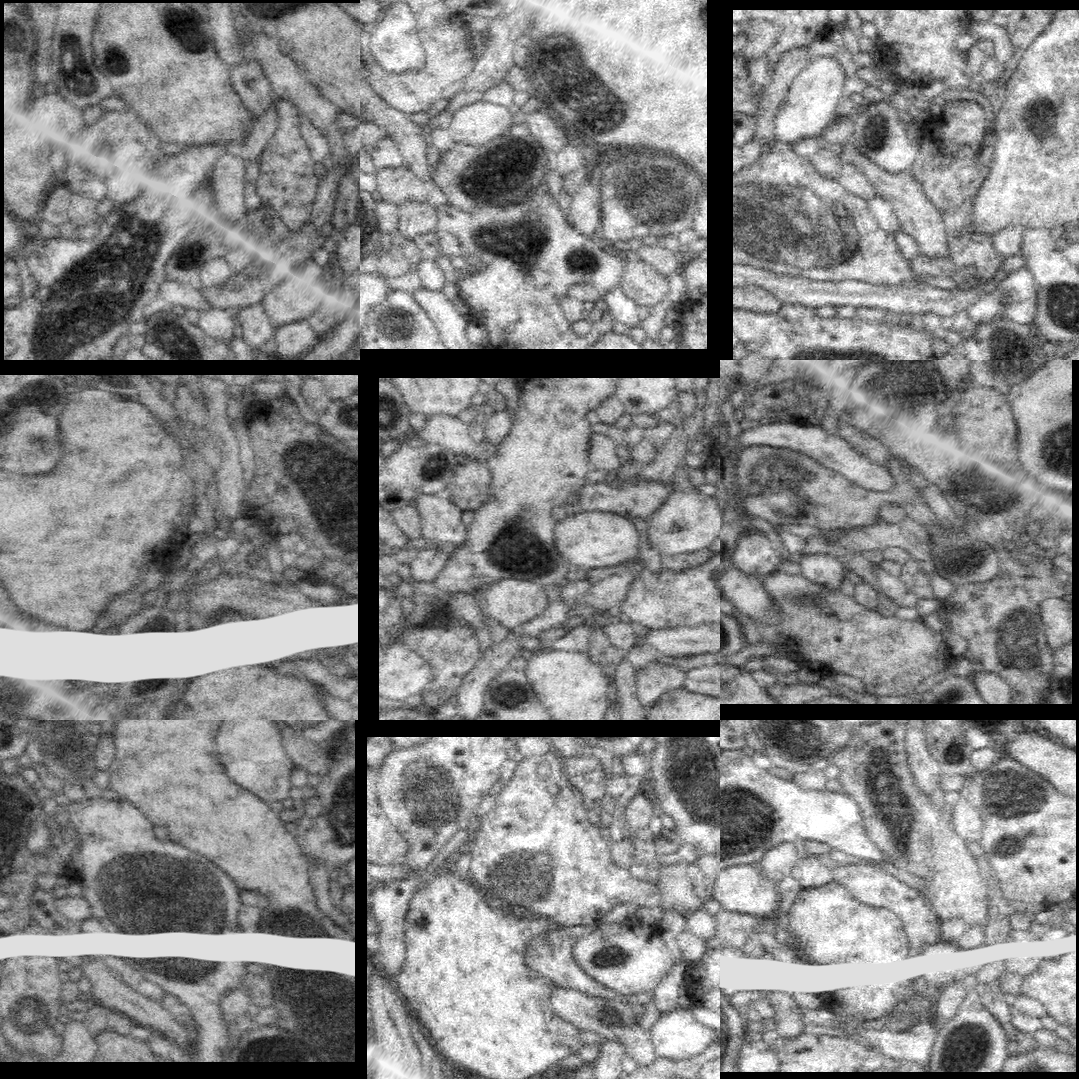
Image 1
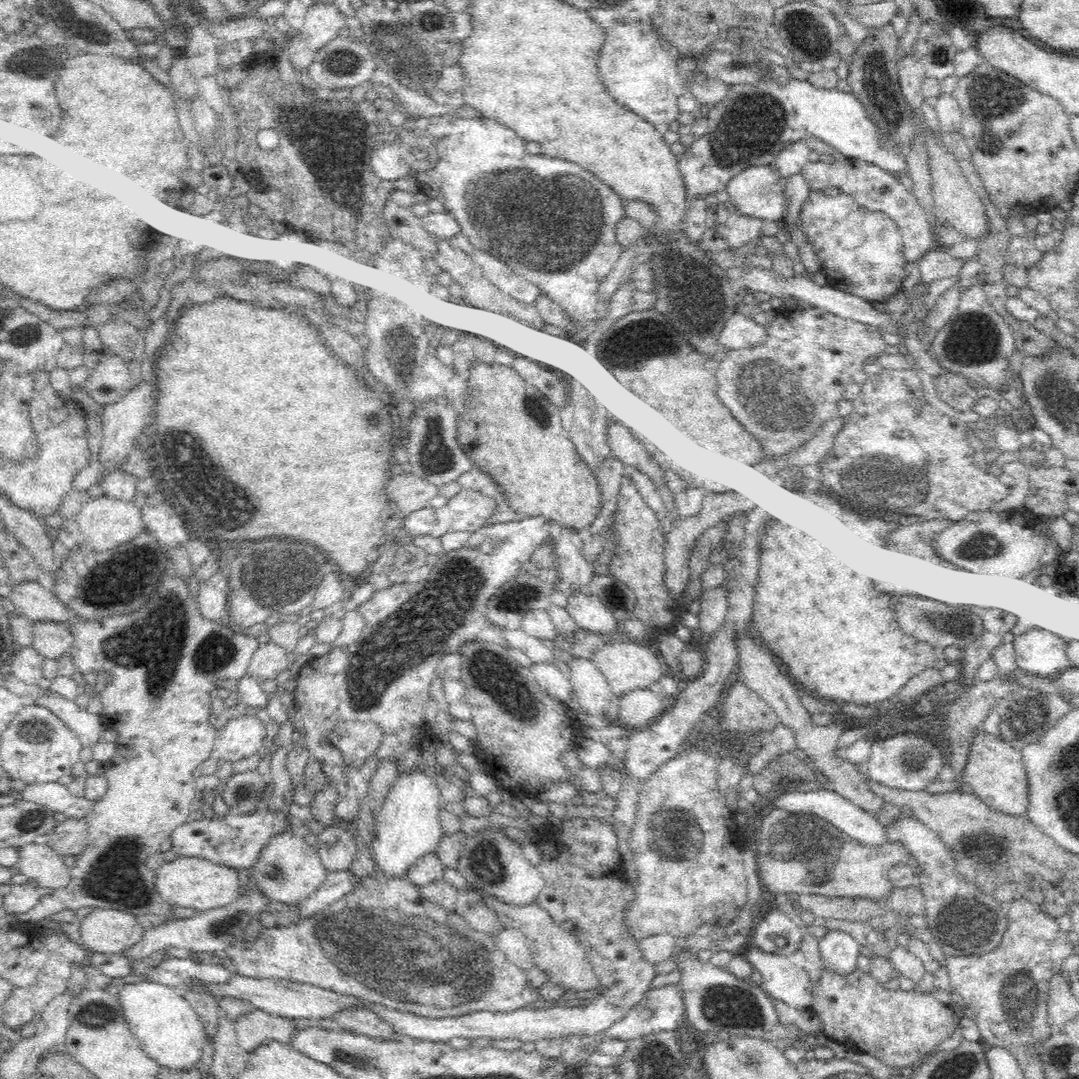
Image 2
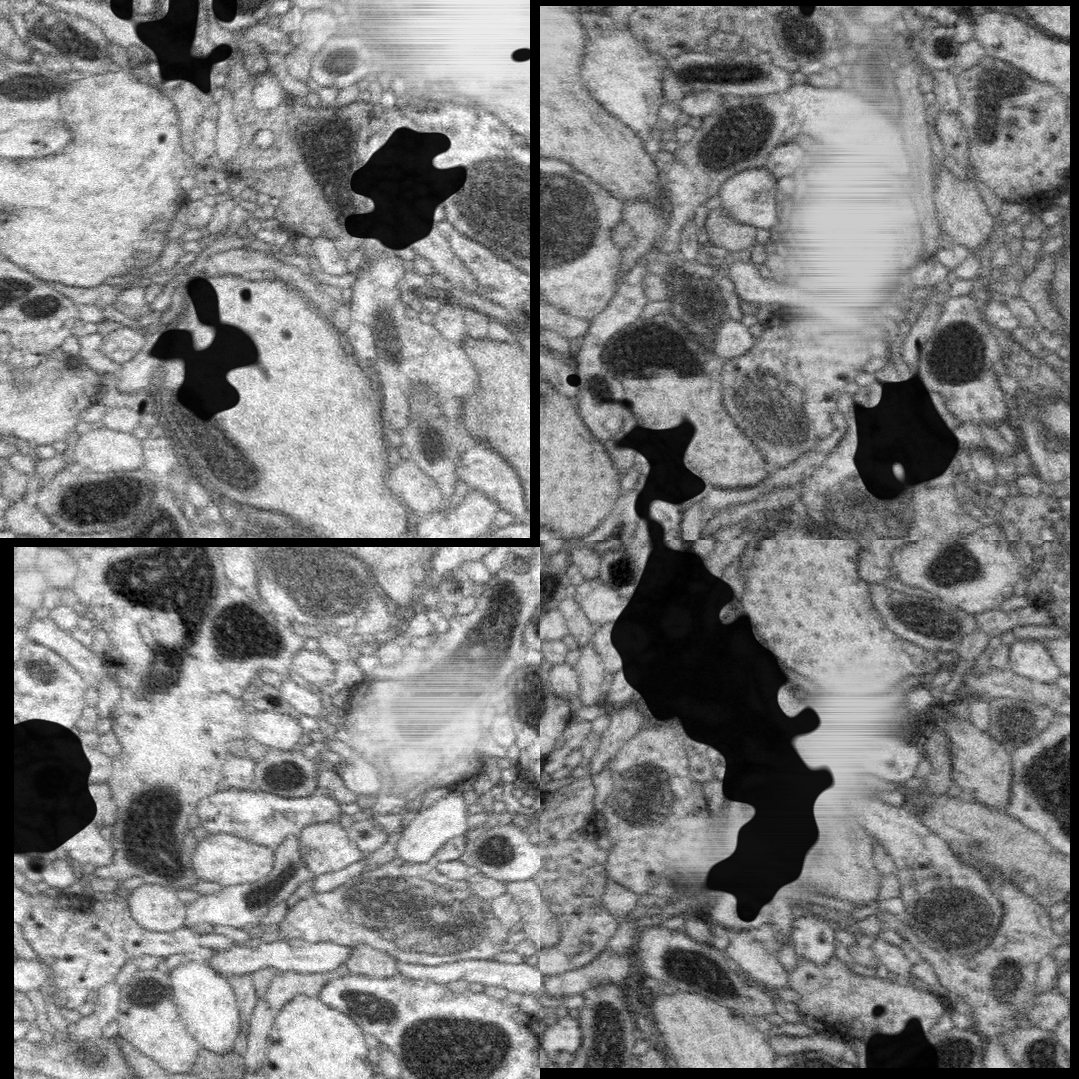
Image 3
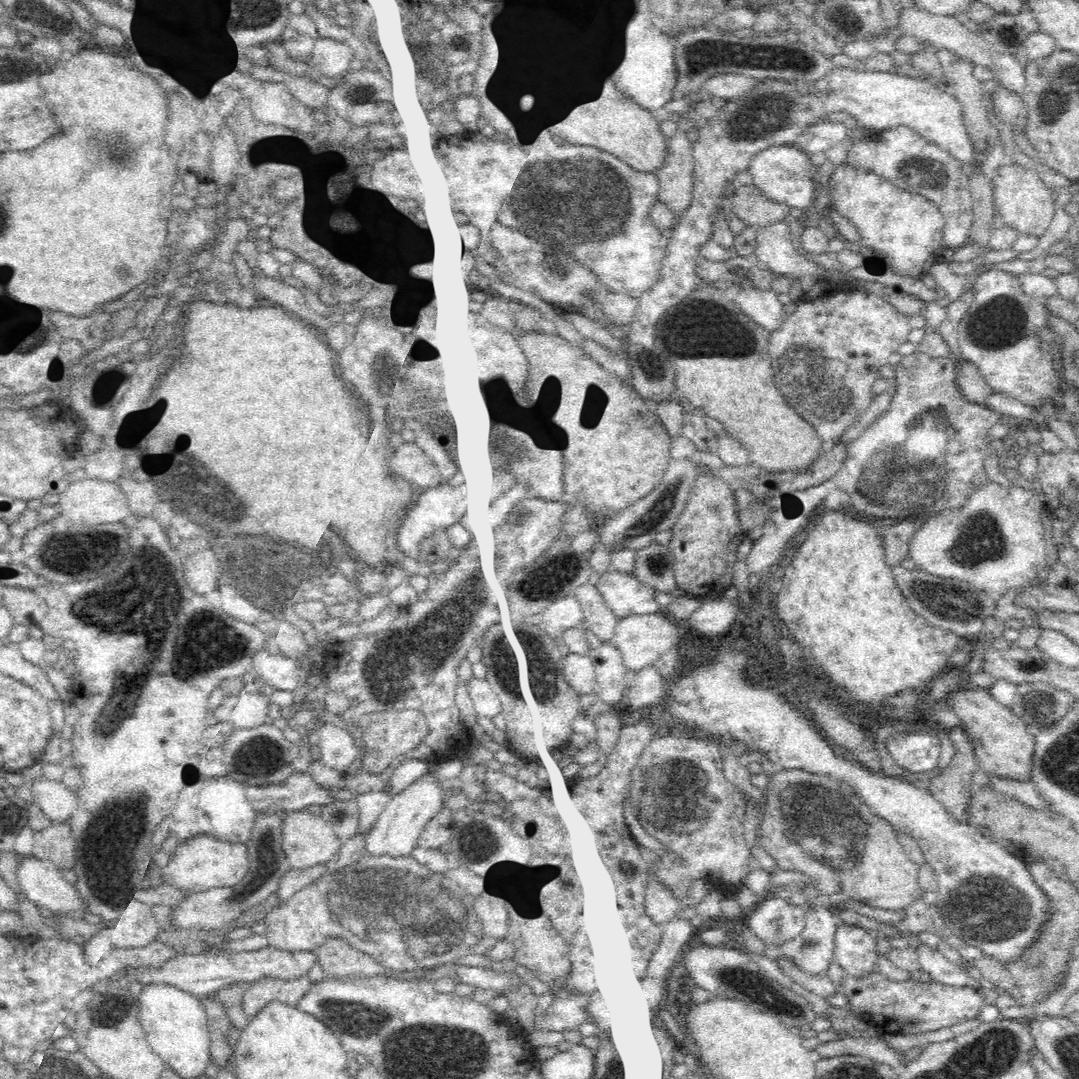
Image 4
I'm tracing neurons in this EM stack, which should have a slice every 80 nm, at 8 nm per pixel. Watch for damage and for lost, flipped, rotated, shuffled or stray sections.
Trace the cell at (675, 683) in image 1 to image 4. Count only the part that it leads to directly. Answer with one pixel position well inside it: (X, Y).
(259, 993)

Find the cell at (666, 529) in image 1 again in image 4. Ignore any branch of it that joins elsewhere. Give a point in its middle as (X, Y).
(308, 842)

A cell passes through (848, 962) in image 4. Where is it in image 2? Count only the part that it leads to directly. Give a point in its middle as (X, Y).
(839, 955)

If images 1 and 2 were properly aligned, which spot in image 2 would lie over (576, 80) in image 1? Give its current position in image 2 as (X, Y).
(205, 472)

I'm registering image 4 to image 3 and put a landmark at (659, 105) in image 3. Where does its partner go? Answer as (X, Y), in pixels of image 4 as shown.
(677, 83)

